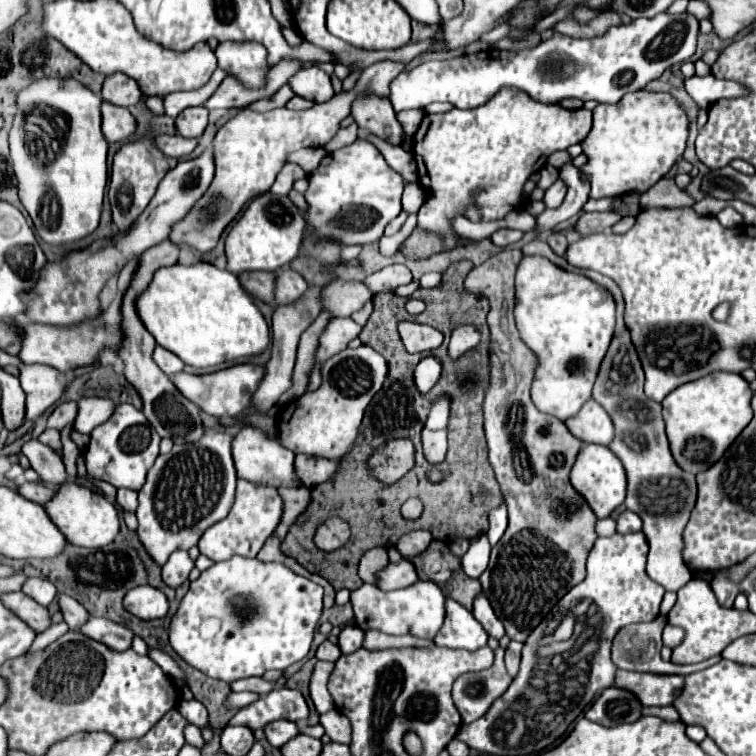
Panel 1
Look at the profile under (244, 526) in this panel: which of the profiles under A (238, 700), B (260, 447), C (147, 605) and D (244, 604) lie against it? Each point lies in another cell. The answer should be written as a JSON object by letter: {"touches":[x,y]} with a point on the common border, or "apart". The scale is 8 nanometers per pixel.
{"A":"apart","B":{"touches":[257,484]},"C":"apart","D":{"touches":[234,555]}}

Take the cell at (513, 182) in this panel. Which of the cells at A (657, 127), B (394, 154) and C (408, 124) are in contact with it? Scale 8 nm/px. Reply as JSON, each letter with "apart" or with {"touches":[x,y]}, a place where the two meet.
{"A":{"touches":[590,129]},"B":{"touches":[416,164]},"C":{"touches":[419,125]}}

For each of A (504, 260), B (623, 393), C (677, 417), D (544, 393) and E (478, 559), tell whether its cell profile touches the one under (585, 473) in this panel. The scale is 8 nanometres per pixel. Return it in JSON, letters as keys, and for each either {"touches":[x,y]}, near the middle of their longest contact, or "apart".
{"A":{"touches":[577,490]},"B":{"touches":[625,472]},"C":"apart","D":"apart","E":"apart"}

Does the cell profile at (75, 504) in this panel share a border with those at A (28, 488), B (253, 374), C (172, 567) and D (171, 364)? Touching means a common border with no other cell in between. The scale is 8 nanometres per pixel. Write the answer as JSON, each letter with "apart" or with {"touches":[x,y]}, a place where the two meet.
{"A":{"touches":[51,498]},"B":"apart","C":"apart","D":"apart"}

